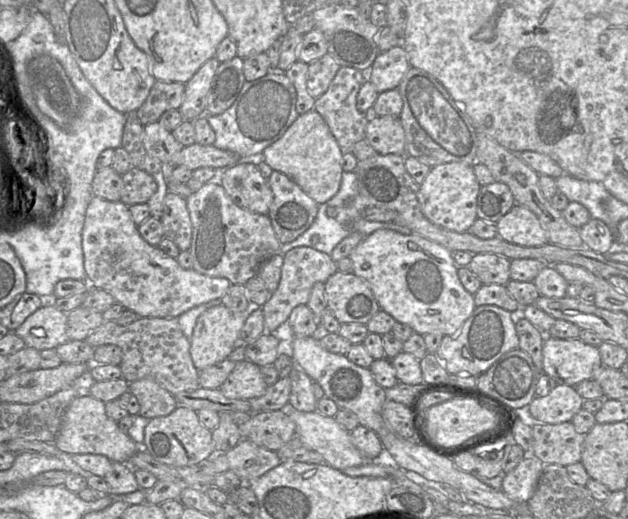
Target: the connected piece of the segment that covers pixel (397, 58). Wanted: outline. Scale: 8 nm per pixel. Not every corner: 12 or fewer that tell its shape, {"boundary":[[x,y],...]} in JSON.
{"boundary":[[397,45],[377,55],[370,82],[378,93],[396,89],[410,67]]}

